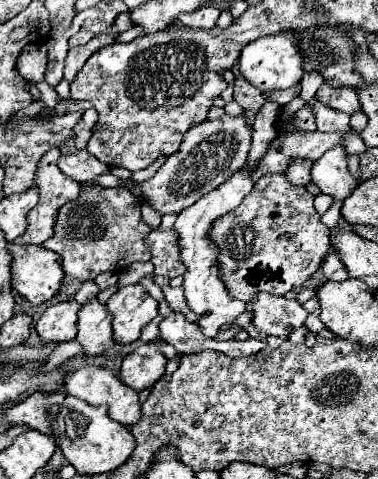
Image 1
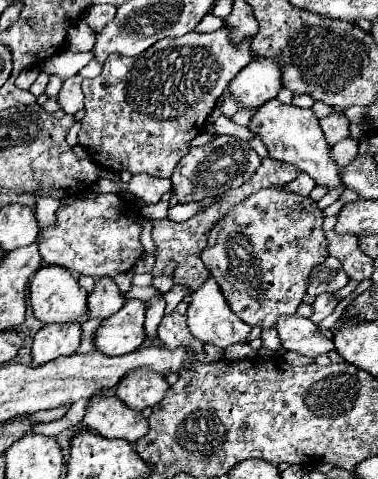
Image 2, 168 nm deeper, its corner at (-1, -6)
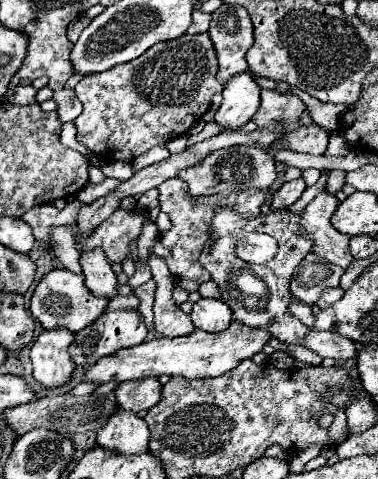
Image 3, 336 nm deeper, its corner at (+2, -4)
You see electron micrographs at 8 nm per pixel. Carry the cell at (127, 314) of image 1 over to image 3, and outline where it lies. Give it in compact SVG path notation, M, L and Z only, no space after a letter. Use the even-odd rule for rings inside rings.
M134 309L110 311L110 313L104 313L96 323L78 331L74 335L74 341L68 347L68 353L78 367L88 367L88 365L94 365L100 357L108 357L124 347L134 347L134 345L144 343L146 335L148 335L148 329L146 329L142 315L138 311L134 311Z

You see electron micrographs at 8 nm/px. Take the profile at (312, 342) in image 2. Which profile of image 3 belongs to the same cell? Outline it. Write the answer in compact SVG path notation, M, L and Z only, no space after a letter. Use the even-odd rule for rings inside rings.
M314 329L308 333L308 341L304 341L304 345L320 357L332 359L354 359L358 353L358 347L352 339L340 333L320 333Z

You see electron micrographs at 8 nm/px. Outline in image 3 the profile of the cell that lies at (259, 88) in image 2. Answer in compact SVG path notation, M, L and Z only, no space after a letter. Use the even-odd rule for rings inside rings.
M252 73L232 77L232 83L224 87L222 95L224 101L214 115L214 123L220 127L220 133L244 127L260 107L260 87Z

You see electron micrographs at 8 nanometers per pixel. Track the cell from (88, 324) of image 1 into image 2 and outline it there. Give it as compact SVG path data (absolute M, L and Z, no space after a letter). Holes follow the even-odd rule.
M99 279L95 283L93 293L87 299L87 315L89 319L109 319L113 313L117 313L125 303L125 297L121 297L119 289L115 287L113 279Z

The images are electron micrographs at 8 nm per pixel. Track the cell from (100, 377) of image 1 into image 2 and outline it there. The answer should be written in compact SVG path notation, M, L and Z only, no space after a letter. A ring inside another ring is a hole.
M115 395L91 397L83 423L103 437L125 439L129 443L135 443L149 431L149 421Z

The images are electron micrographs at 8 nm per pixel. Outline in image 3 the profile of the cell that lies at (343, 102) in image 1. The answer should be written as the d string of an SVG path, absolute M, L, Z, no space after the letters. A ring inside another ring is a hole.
M318 125L300 127L300 129L296 129L296 135L292 135L292 131L290 131L280 141L274 141L270 147L272 149L290 149L296 153L324 155L326 147L328 147L328 133Z

